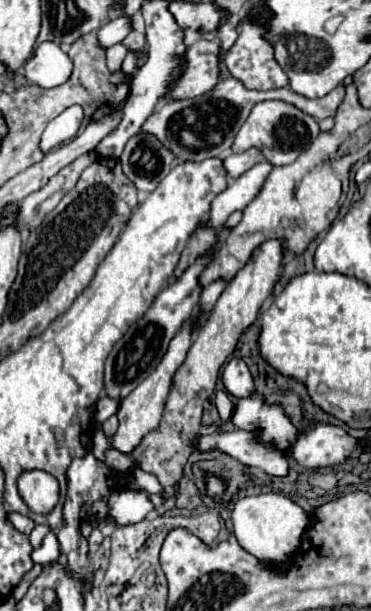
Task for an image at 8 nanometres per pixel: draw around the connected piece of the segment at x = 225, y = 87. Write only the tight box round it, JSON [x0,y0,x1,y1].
[141,76,345,162]

